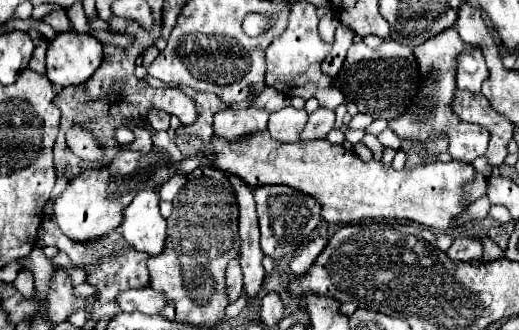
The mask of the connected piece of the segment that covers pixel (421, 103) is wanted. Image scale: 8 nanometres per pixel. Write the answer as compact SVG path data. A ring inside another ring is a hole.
M453 27L437 33L435 37L431 37L429 41L413 49L413 55L415 55L415 61L421 73L421 85L417 89L417 97L411 99L409 109L403 115L389 121L389 129L395 131L401 139L409 139L409 141L429 141L429 137L445 135L449 139L449 147L447 147L449 155L457 161L471 163L473 159L485 153L489 133L485 133L481 125L461 121L451 109L455 89L457 89L455 85L457 57L465 53L467 49L473 49L473 45L465 45ZM425 119L427 119L427 127L425 127Z

